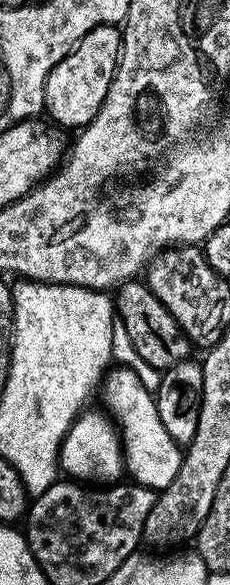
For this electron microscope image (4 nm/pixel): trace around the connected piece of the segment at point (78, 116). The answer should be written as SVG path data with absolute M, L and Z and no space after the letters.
M100 25L74 45L73 50L47 75L45 108L48 120L62 130L80 131L91 124L117 73L123 33L116 25Z

